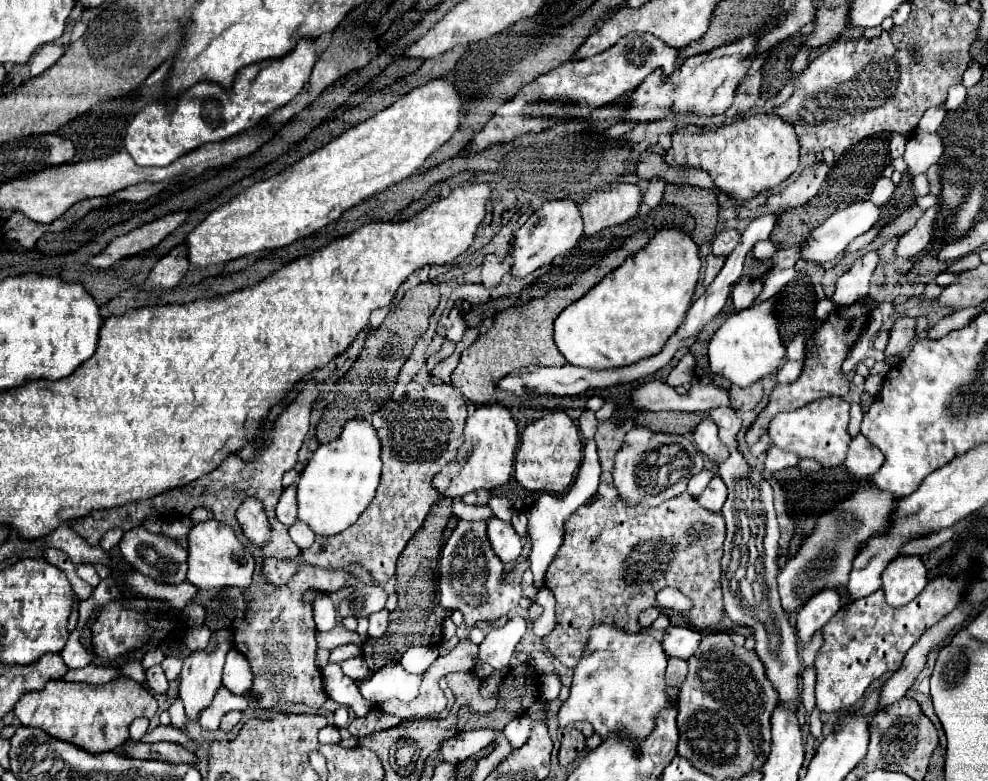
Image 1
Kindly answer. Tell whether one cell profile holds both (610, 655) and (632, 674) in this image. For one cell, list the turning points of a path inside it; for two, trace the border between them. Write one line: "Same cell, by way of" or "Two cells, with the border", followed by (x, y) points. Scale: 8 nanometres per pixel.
Same cell, by way of (636, 673)

